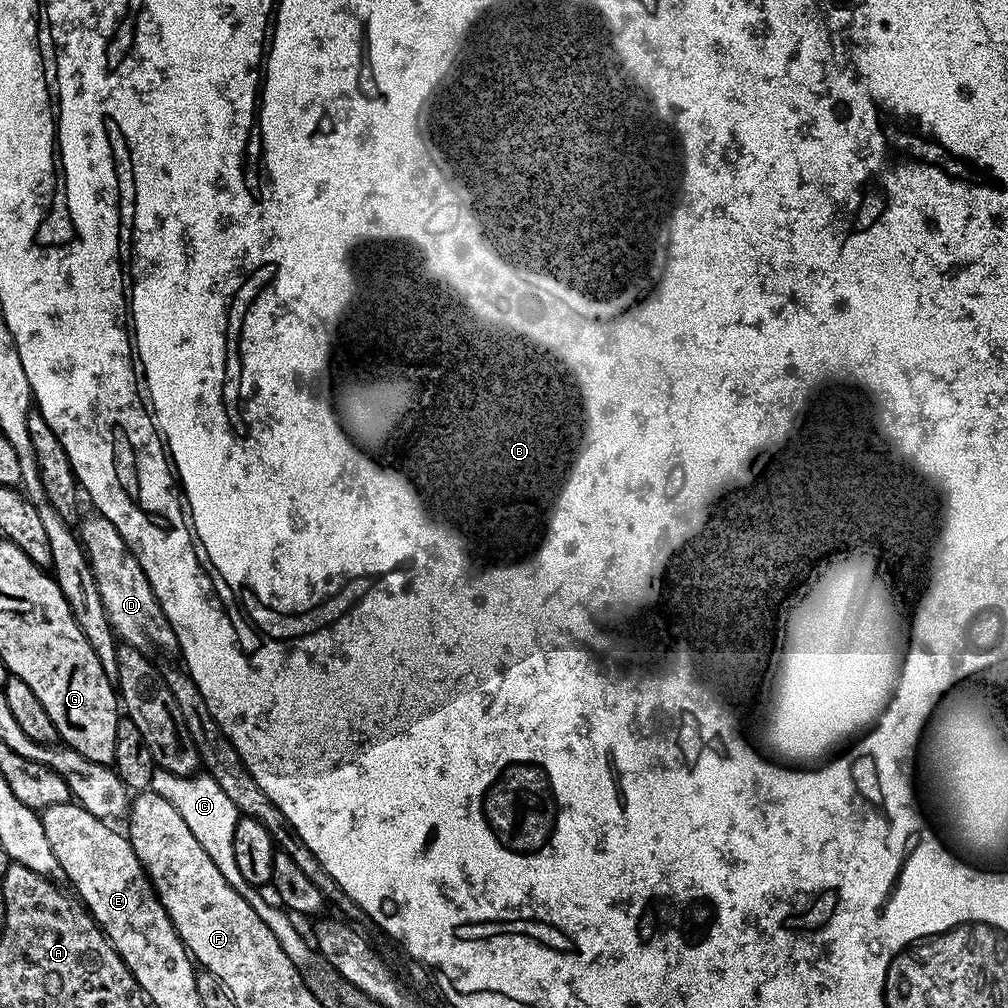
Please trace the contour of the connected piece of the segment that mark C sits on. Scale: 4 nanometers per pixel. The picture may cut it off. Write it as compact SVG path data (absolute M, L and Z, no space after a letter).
M157 770L152 775L151 791L156 792L162 798L166 798L166 802L170 802L176 807L178 814L182 814L182 819L186 821L186 826L190 826L194 838L206 842L210 858L218 866L218 870L221 870L231 888L236 889L246 902L250 902L250 906L254 908L258 918L262 918L262 922L266 922L266 926L270 926L270 934L274 934L274 938L278 938L282 950L286 950L286 954L295 962L297 968L307 969L307 964L311 962L312 956L314 957L314 948L309 937L305 933L304 937L296 929L295 922L297 923L297 921L283 907L277 906L275 903L272 905L270 901L264 900L263 895L265 893L259 888L253 888L252 884L246 882L246 878L239 873L234 857L234 829L240 815L237 807L234 806L234 802L231 802L230 798L223 793L222 788L218 786L214 778L210 778L206 774L172 776L169 772Z

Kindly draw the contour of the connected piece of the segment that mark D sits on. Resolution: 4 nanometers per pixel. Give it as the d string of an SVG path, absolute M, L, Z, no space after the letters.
M89 511L89 516L78 524L78 535L86 549L92 573L98 582L98 594L102 594L102 606L112 631L123 643L141 650L147 644L157 644L160 648L177 647L176 635L134 554L128 544L114 530L112 523L101 512Z

